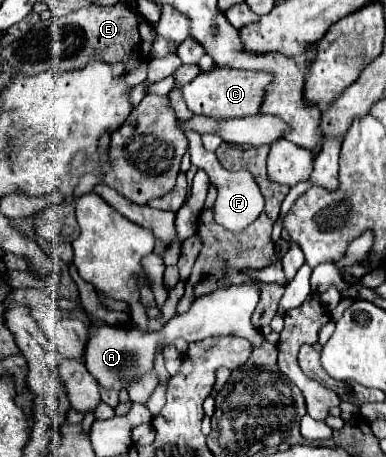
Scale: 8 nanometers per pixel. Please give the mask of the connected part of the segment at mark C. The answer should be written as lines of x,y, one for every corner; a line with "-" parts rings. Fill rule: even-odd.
214,68
212,72
202,72
194,82
182,86
184,100
194,114
214,116
214,118
230,118
230,116
250,116
260,112
260,104
264,102
264,88
272,82
268,72
252,72
252,70
232,70
232,68

